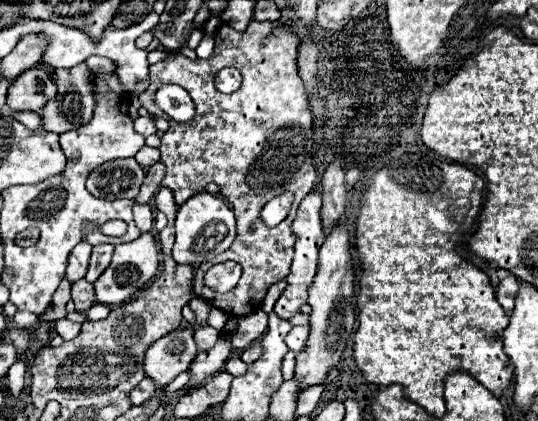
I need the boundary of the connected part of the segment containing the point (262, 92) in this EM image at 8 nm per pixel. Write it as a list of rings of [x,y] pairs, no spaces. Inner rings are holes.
[[[251,20],[245,32],[237,32],[222,23],[214,38],[215,54],[207,60],[191,60],[181,52],[169,52],[163,62],[153,64],[149,68],[147,88],[141,92],[139,102],[149,114],[165,118],[155,104],[155,90],[159,86],[173,82],[191,94],[197,110],[195,118],[187,124],[169,120],[169,130],[161,136],[161,162],[167,166],[161,186],[173,190],[177,204],[203,192],[209,182],[215,182],[221,188],[221,194],[237,216],[237,238],[229,250],[195,270],[193,292],[227,314],[247,316],[259,310],[267,288],[287,278],[291,270],[295,244],[291,222],[296,217],[299,202],[311,192],[317,181],[313,162],[313,120],[307,108],[303,80],[297,74],[299,42],[289,28]],[[225,66],[237,66],[243,76],[241,88],[233,94],[221,94],[215,88],[215,72]],[[285,190],[291,190],[294,196],[290,213],[275,228],[267,228],[259,220],[259,212],[265,202]],[[225,260],[239,262],[243,276],[227,296],[217,296],[203,284],[203,274],[213,264]]]

